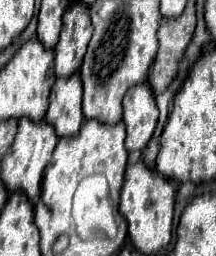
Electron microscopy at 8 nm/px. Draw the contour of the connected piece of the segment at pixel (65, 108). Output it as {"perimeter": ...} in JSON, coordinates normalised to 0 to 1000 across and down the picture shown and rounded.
{"perimeter":[[[343,285],[315,309],[259,309],[231,363],[231,410],[213,441],[213,480],[231,480],[269,535],[361,527],[389,449],[380,449],[380,316]]]}

